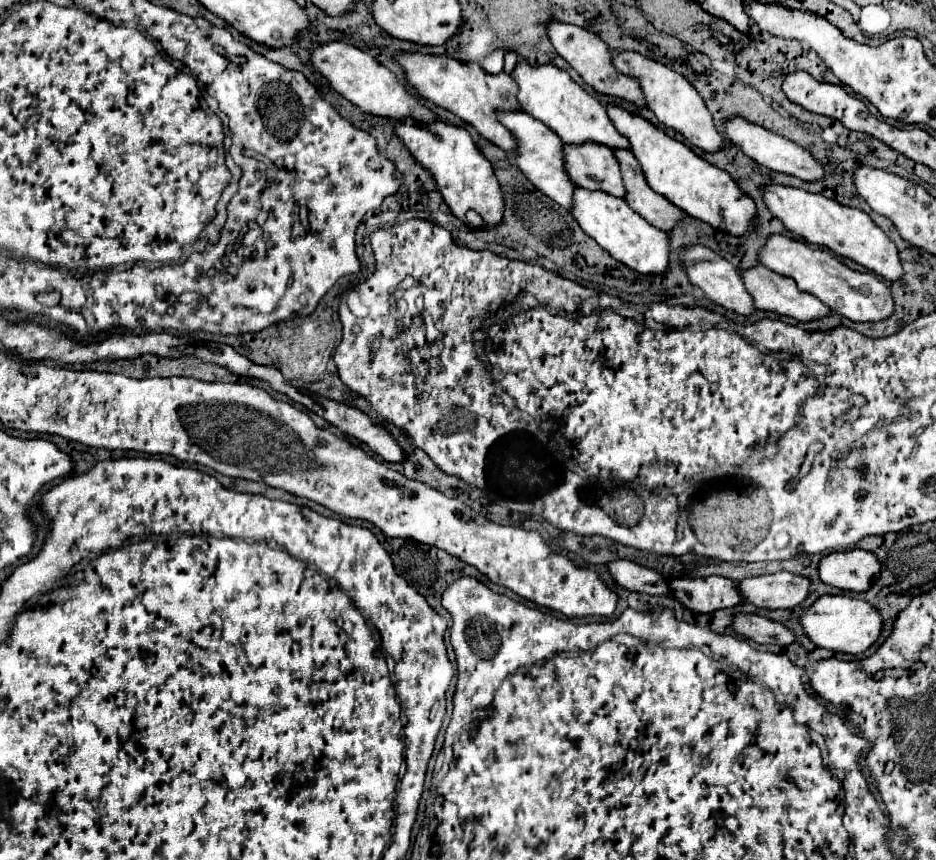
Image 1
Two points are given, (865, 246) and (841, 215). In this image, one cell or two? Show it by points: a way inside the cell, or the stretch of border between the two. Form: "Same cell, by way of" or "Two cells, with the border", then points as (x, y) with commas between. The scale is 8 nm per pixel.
Same cell, by way of (869, 243)

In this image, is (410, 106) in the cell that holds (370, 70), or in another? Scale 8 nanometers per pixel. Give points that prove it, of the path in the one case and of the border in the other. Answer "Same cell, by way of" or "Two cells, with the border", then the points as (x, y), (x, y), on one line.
Same cell, by way of (387, 98)

